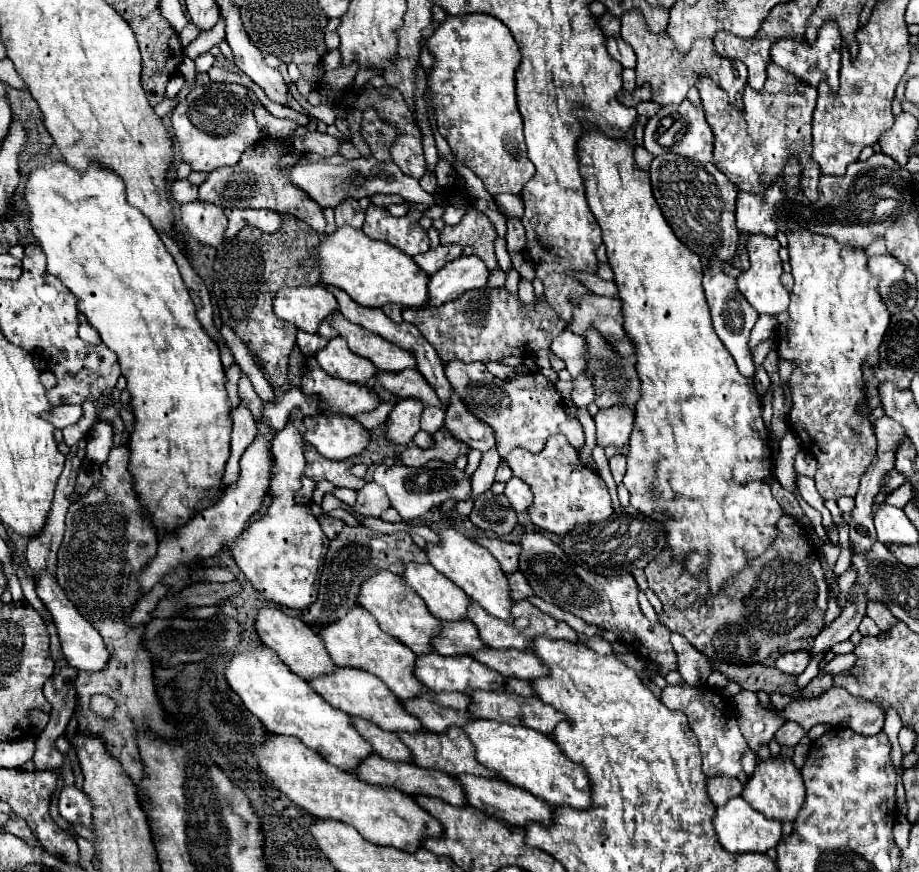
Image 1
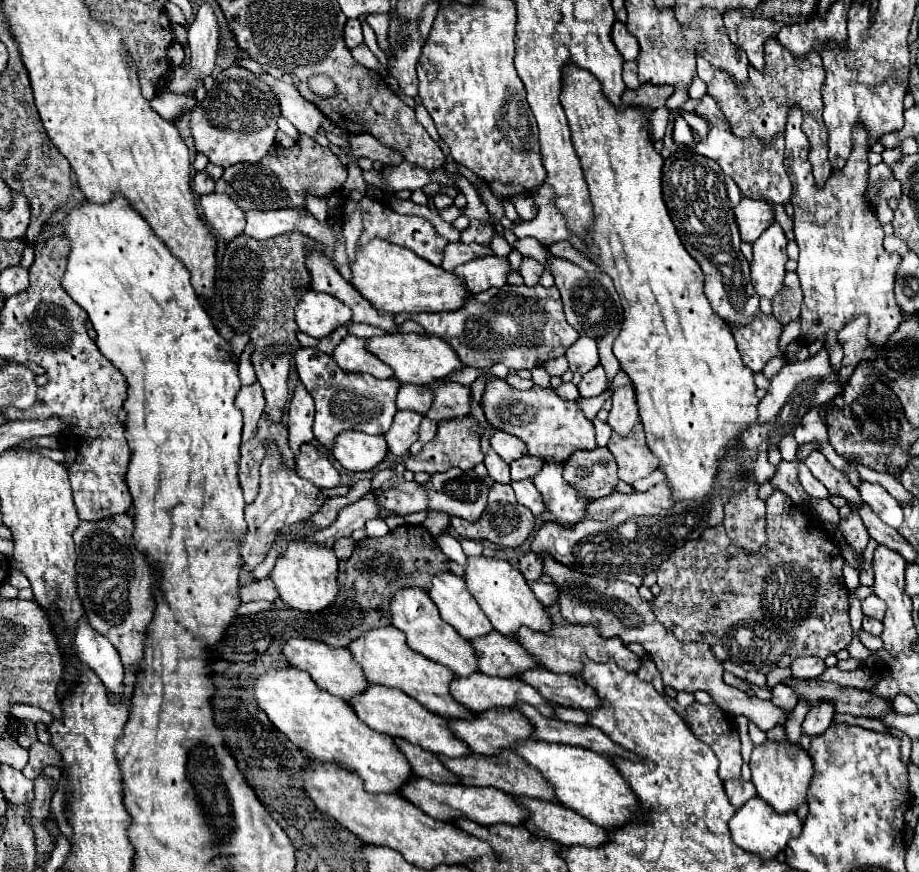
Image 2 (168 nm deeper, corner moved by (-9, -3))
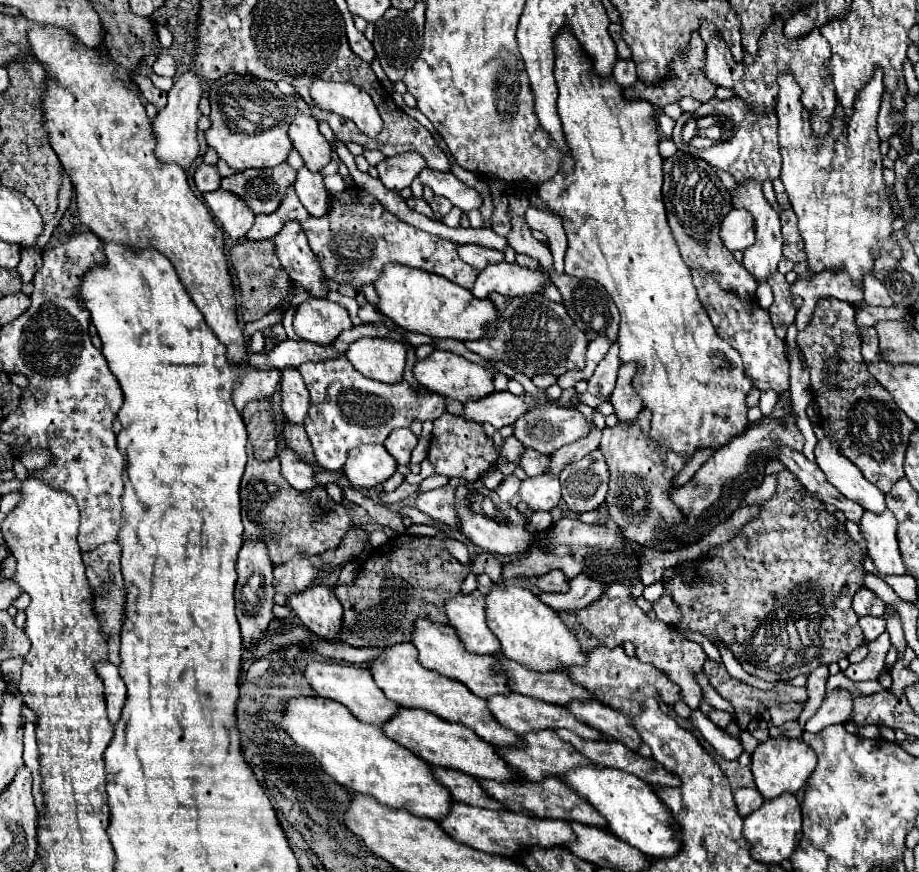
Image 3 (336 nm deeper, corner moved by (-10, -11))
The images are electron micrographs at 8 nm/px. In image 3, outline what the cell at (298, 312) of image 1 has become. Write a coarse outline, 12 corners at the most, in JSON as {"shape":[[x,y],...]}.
{"shape":[[308,298],[294,312],[294,332],[332,344],[352,328],[348,310]]}

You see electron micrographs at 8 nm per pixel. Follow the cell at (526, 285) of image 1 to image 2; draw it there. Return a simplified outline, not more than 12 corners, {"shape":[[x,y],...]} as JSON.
{"shape":[[523,258],[519,274],[525,286],[535,286],[543,266],[533,258]]}

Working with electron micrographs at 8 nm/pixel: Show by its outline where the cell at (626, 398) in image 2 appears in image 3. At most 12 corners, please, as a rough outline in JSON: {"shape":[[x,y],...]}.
{"shape":[[622,364],[612,392],[618,420],[644,408],[632,386],[638,364]]}

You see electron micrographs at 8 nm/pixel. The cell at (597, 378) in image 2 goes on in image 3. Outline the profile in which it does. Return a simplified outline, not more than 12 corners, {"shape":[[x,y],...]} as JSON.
{"shape":[[618,342],[596,366],[588,392],[610,396],[620,368]]}

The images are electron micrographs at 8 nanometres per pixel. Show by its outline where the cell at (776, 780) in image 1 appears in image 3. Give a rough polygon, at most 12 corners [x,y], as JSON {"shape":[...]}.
{"shape":[[804,740],[760,742],[750,764],[766,800],[796,794],[816,766]]}

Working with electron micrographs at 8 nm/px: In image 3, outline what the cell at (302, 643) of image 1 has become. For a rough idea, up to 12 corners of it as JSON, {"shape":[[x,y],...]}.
{"shape":[[310,662],[304,676],[318,696],[382,726],[400,706],[368,668]]}

